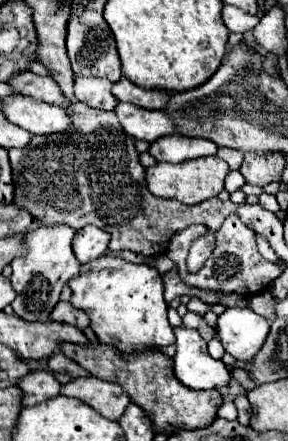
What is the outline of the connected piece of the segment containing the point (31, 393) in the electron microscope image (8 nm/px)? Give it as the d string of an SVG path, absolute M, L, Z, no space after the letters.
M36 370L36 372L20 378L18 386L24 392L22 406L34 406L34 404L40 404L40 402L60 394L60 382L54 378L52 372L46 372L46 370Z

